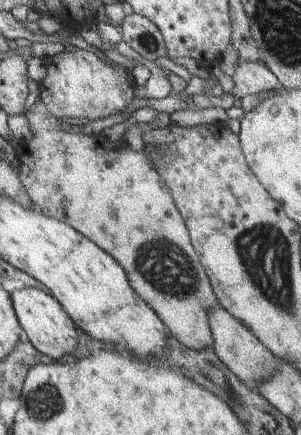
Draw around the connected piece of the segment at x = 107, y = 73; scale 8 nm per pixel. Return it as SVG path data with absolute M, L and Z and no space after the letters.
M75 47L72 52L67 52L58 48L53 56L46 59L46 78L42 82L46 92L41 92L40 100L56 118L86 118L88 122L97 118L107 118L124 111L136 96L133 76L122 67L112 66L98 58L98 54L92 49Z

